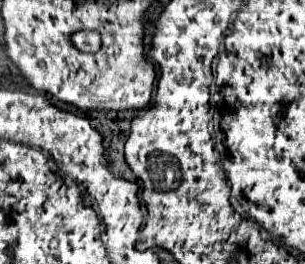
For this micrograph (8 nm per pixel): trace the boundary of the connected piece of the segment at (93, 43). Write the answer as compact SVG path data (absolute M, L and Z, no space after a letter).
M78 31L72 35L72 43L78 51L98 51L100 35L96 37L94 31Z

